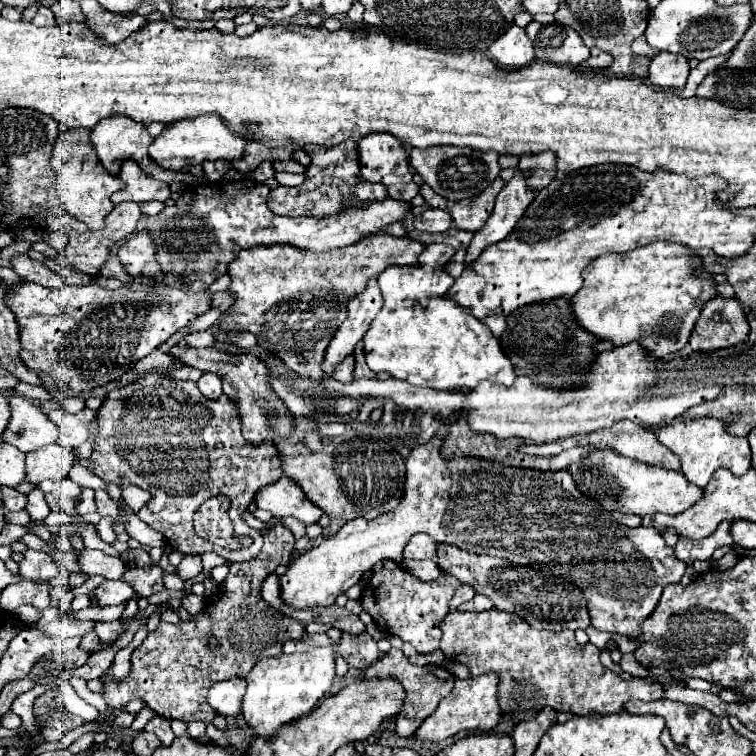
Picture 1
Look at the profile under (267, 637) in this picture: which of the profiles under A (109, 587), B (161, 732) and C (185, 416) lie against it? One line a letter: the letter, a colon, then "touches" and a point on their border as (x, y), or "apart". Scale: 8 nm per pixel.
A: apart
B: touches (162, 716)
C: touches (262, 545)

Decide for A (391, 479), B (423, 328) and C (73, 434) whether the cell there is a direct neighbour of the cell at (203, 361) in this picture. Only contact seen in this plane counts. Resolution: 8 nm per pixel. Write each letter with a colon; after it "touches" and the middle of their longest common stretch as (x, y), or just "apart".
A: touches (290, 430)
B: apart
C: apart

